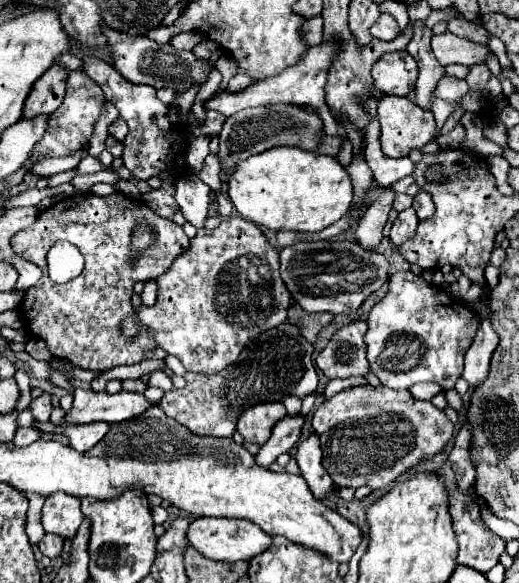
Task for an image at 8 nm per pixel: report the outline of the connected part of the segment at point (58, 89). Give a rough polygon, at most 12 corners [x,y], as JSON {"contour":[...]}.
{"contour":[[54,63],[32,87],[24,119],[60,107],[68,69]]}

